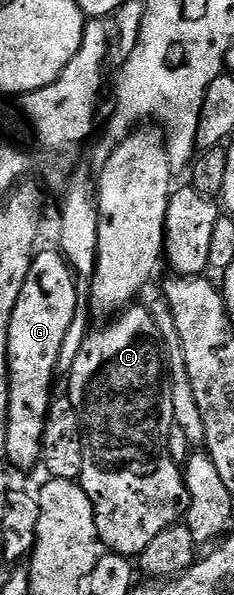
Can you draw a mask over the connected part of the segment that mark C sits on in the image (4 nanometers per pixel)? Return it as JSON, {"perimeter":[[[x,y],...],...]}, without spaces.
{"perimeter":[[[136,303],[115,314],[109,321],[112,322],[109,325],[102,326],[101,329],[93,328],[82,343],[81,350],[75,356],[73,369],[66,374],[66,381],[68,381],[66,396],[70,399],[70,403],[74,403],[74,407],[80,413],[80,424],[86,430],[84,462],[82,463],[82,475],[80,476],[79,484],[86,495],[89,496],[90,503],[93,504],[99,544],[105,550],[119,553],[122,557],[136,559],[139,558],[143,549],[152,542],[154,535],[162,535],[162,531],[166,531],[166,527],[177,524],[187,514],[188,488],[184,482],[183,468],[168,452],[167,436],[172,425],[176,424],[174,403],[172,402],[172,387],[169,384],[170,377],[166,372],[166,361],[164,365],[164,353],[160,350],[160,345],[162,346],[160,333],[154,319],[151,317],[151,311],[148,307],[140,306],[140,303]]]}

